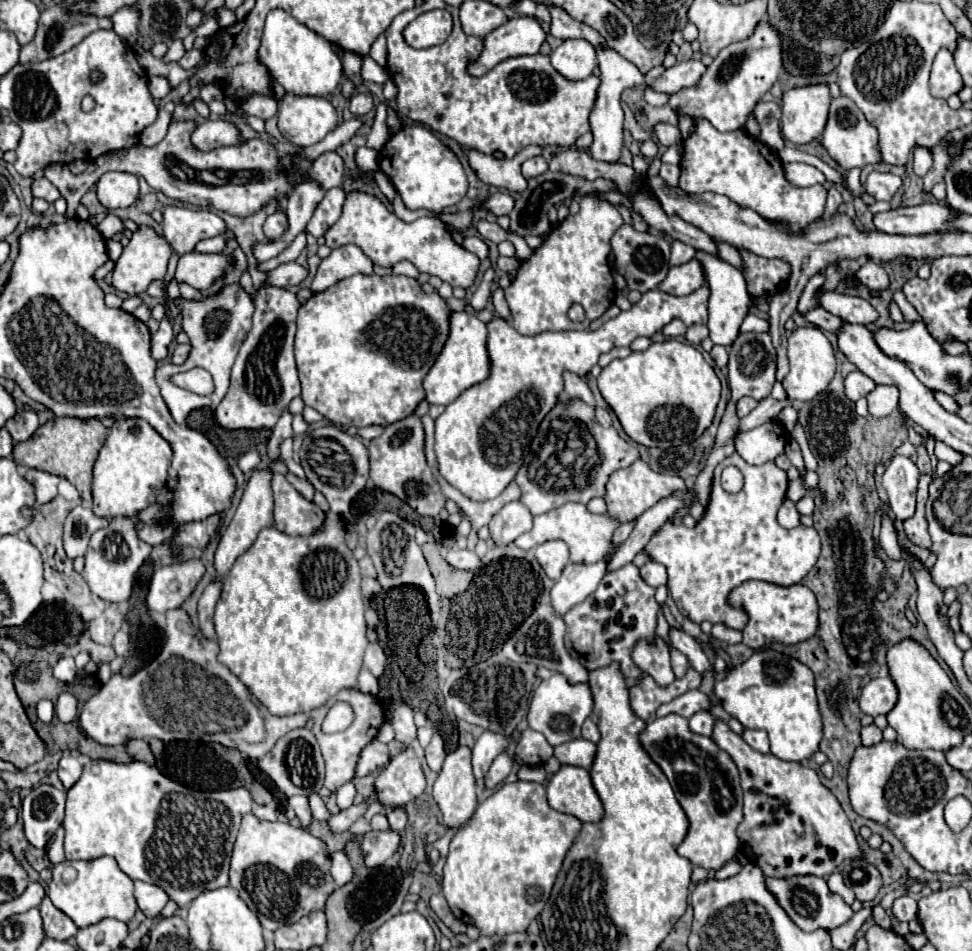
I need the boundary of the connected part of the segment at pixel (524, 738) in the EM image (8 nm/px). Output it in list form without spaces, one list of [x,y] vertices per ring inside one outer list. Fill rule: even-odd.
[[[528,728],[522,732],[516,746],[516,762],[518,764],[544,764],[552,756],[552,746],[544,740],[544,734]]]

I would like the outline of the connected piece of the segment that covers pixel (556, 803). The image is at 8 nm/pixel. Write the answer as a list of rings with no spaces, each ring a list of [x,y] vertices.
[[[564,764],[546,784],[548,802],[558,812],[574,814],[582,822],[598,822],[604,814],[602,802],[592,788],[588,770]]]

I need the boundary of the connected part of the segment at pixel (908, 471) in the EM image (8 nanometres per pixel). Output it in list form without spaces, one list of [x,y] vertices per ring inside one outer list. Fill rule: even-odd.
[[[894,456],[882,476],[882,486],[888,492],[890,510],[898,520],[908,520],[916,512],[916,486],[918,468],[910,458]]]

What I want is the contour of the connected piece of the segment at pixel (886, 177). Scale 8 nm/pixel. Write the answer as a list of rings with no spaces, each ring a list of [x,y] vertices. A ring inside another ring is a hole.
[[[870,172],[866,180],[866,192],[876,200],[892,200],[896,190],[900,188],[902,178],[888,172]]]

